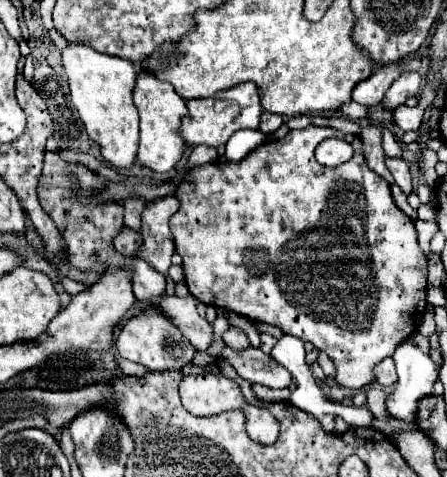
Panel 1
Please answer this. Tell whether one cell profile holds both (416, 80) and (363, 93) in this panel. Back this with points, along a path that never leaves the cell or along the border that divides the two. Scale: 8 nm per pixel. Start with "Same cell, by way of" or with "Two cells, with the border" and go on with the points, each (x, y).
Two cells, with the border (382, 105), (381, 102), (386, 91), (390, 89), (392, 83), (400, 76), (400, 73), (418, 70)

